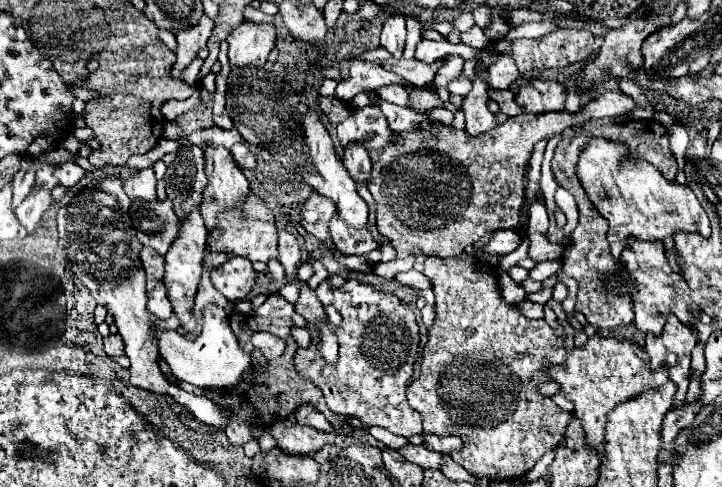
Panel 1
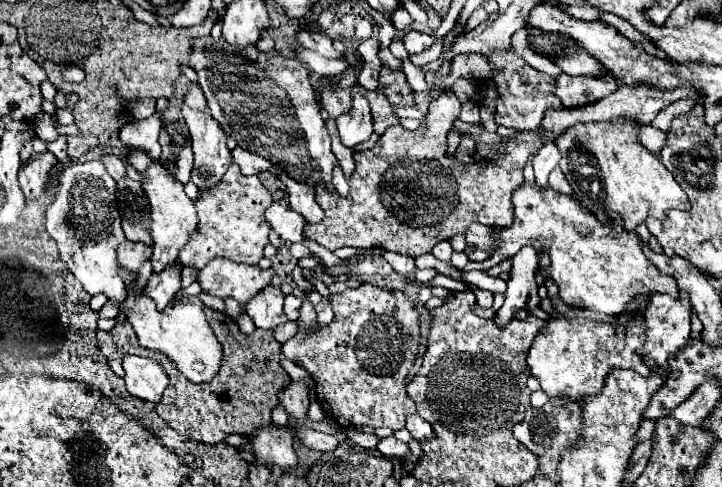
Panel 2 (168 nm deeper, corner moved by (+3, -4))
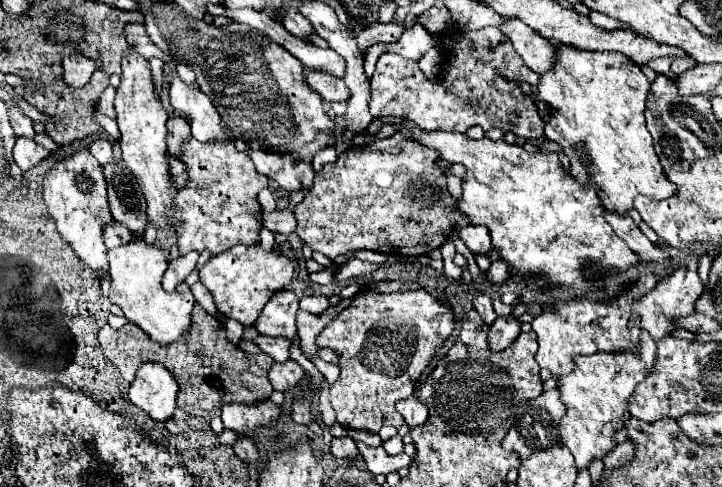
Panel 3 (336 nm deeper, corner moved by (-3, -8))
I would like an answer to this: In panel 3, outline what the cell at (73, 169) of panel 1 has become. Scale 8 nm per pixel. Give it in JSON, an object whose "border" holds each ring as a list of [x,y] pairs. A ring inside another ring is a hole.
{"border":[[[17,137],[17,143],[13,147],[13,157],[15,157],[15,163],[21,167],[21,171],[29,171],[39,161],[49,157],[49,151],[29,137]]]}

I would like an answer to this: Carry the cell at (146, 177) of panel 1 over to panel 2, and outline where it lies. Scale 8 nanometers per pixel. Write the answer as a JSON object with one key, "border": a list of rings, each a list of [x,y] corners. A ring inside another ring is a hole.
{"border":[[[105,155],[105,157],[103,157],[103,163],[105,163],[107,171],[111,173],[111,177],[113,177],[115,181],[123,181],[123,179],[127,179],[125,165],[123,165],[123,161],[121,161],[119,157],[115,157],[115,155]]]}

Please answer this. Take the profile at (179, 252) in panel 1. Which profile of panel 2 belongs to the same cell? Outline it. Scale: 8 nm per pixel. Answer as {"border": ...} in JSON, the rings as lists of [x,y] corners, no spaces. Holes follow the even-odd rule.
{"border":[[[153,163],[143,177],[147,179],[147,183],[143,183],[145,193],[149,197],[151,203],[151,235],[153,235],[153,257],[151,257],[151,265],[153,265],[153,273],[161,273],[167,267],[171,267],[175,261],[179,261],[179,251],[187,245],[187,241],[191,239],[191,235],[197,231],[197,209],[193,199],[189,199],[181,187],[181,183],[177,183],[159,163]]]}

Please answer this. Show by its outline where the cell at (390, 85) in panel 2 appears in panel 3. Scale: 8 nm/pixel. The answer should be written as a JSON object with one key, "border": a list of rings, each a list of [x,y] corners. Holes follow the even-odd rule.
{"border":[[[483,27],[477,31],[465,29],[449,29],[445,33],[455,41],[455,45],[443,53],[445,69],[429,79],[417,65],[417,61],[409,61],[395,53],[381,53],[375,73],[371,77],[371,99],[369,99],[369,113],[371,117],[403,117],[417,123],[425,131],[459,131],[465,133],[473,125],[481,125],[485,131],[491,127],[499,127],[503,131],[513,131],[517,137],[525,139],[539,139],[543,135],[543,119],[531,97],[523,95],[521,83],[529,81],[535,85],[539,81],[537,73],[523,65],[517,51],[511,47],[511,41],[497,29],[497,27]]]}

